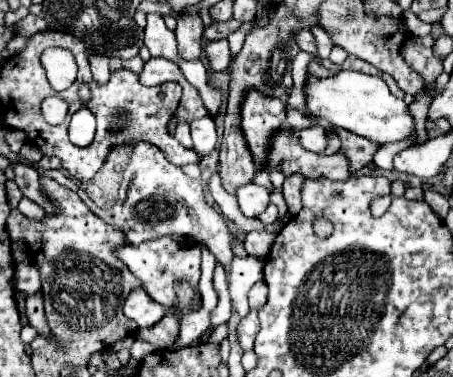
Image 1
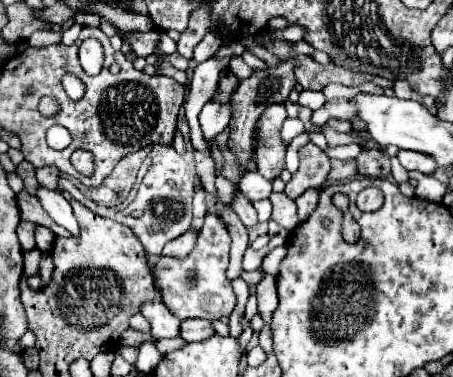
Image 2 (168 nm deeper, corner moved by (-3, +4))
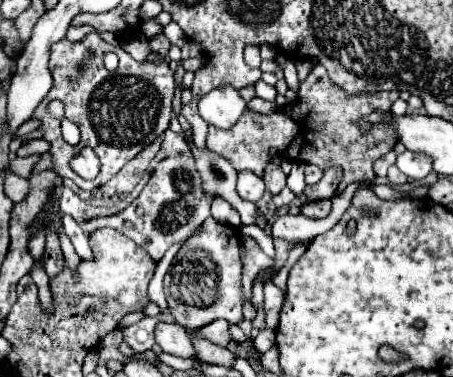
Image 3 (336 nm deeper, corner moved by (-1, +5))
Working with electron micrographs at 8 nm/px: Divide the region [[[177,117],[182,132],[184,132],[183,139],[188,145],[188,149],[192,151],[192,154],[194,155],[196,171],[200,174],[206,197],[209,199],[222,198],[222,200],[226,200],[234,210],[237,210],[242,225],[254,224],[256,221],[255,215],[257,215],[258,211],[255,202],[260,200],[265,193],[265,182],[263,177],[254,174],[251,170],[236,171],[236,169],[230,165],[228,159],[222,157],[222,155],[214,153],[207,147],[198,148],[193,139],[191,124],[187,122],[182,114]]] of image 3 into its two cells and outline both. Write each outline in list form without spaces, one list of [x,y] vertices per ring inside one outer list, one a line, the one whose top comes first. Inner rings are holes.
[[[182,114],[177,117],[184,132],[183,139],[194,155],[196,171],[200,174],[206,197],[226,200],[234,210],[237,210],[242,225],[254,224],[258,209],[254,202],[244,201],[238,196],[236,169],[222,155],[207,147],[198,148],[193,139],[191,124]]]
[[[251,170],[237,171],[237,193],[244,201],[256,202],[265,193],[263,177]]]

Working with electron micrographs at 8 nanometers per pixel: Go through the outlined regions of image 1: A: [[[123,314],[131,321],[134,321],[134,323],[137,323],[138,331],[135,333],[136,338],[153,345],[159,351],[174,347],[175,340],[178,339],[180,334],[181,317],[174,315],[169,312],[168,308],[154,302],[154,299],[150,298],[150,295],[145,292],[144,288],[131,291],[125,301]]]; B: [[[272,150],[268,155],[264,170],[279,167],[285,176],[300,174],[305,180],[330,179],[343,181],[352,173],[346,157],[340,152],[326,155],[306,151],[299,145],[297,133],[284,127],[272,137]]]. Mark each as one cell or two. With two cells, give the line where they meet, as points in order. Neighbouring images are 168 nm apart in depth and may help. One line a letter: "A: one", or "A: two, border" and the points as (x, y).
A: two, border (168, 311), (154, 325), (147, 329), (138, 330)
B: one

